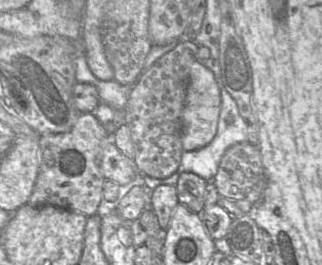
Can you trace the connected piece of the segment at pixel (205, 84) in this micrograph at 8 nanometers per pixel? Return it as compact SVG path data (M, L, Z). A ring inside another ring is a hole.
M197 60L190 67L186 101L183 109L182 148L198 150L209 144L217 133L221 111L221 93L213 72Z

